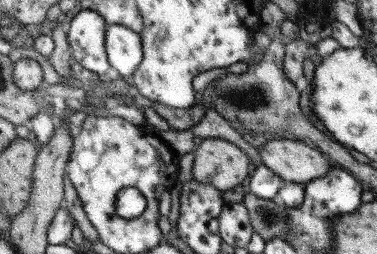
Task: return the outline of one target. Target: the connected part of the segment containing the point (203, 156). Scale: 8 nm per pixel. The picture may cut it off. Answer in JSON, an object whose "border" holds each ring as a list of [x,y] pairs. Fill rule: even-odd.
{"border":[[[205,138],[192,152],[195,154],[192,177],[203,184],[227,191],[237,187],[249,173],[245,152],[237,149],[231,140]]]}

